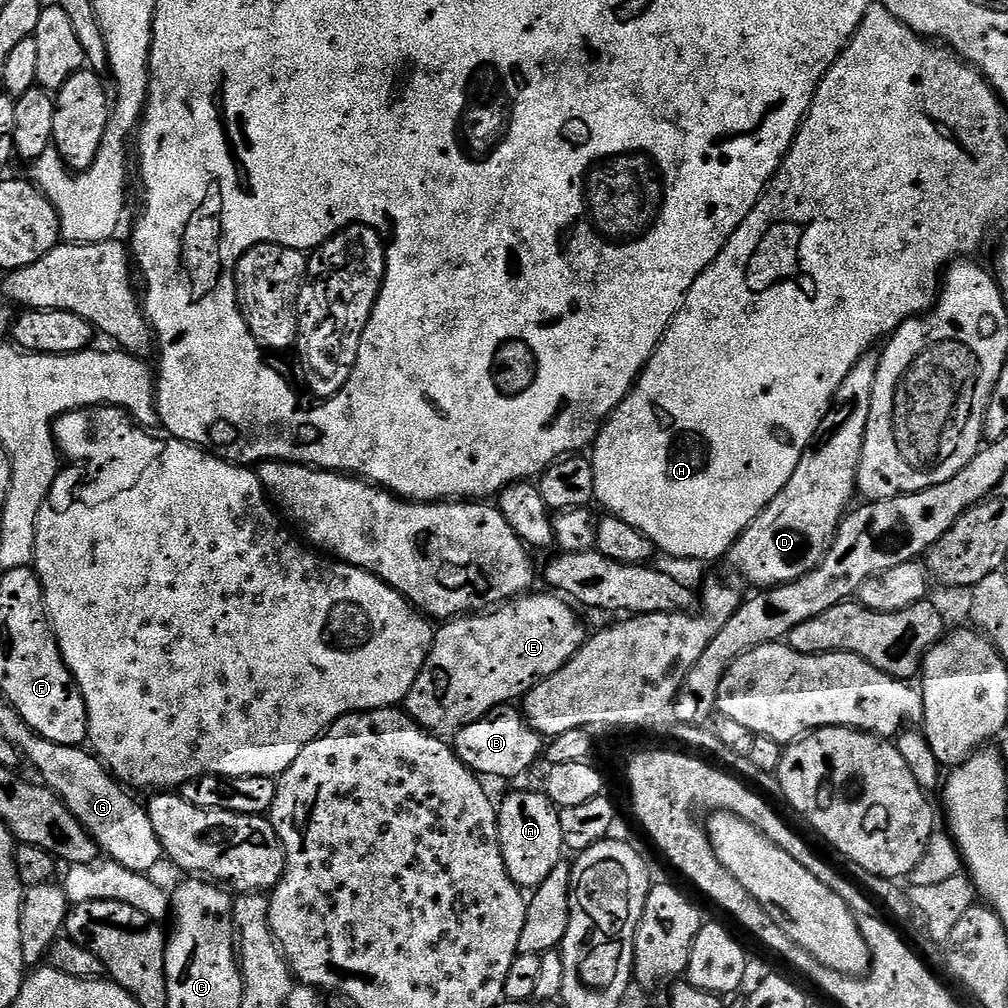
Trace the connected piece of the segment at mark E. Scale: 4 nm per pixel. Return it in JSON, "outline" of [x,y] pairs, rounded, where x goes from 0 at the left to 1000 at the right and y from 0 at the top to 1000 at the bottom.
{"outline":[[[532,590],[513,591],[511,595],[475,609],[457,609],[432,624],[423,657],[400,697],[405,709],[418,722],[424,722],[430,728],[451,728],[466,716],[487,708],[496,698],[508,698],[523,690],[531,679],[546,673],[546,669],[558,665],[558,661],[569,653],[581,634],[579,619],[571,612],[572,604],[555,590]]]}

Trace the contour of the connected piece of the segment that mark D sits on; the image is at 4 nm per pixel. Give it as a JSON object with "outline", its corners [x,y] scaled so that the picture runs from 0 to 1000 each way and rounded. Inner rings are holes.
{"outline":[[[862,347],[835,375],[835,383],[825,396],[825,403],[815,415],[812,423],[810,433],[802,441],[802,445],[796,450],[792,458],[792,466],[784,470],[784,478],[776,482],[772,494],[744,518],[741,526],[728,538],[728,542],[722,548],[720,560],[723,560],[736,574],[742,579],[751,579],[751,584],[769,583],[772,579],[783,579],[800,569],[804,569],[819,554],[823,542],[829,533],[829,527],[833,525],[843,501],[846,499],[845,491],[850,491],[849,475],[851,474],[851,462],[855,454],[855,442],[859,431],[859,419],[863,419],[863,399],[867,395],[867,375],[871,371],[873,362],[873,349]]]}

